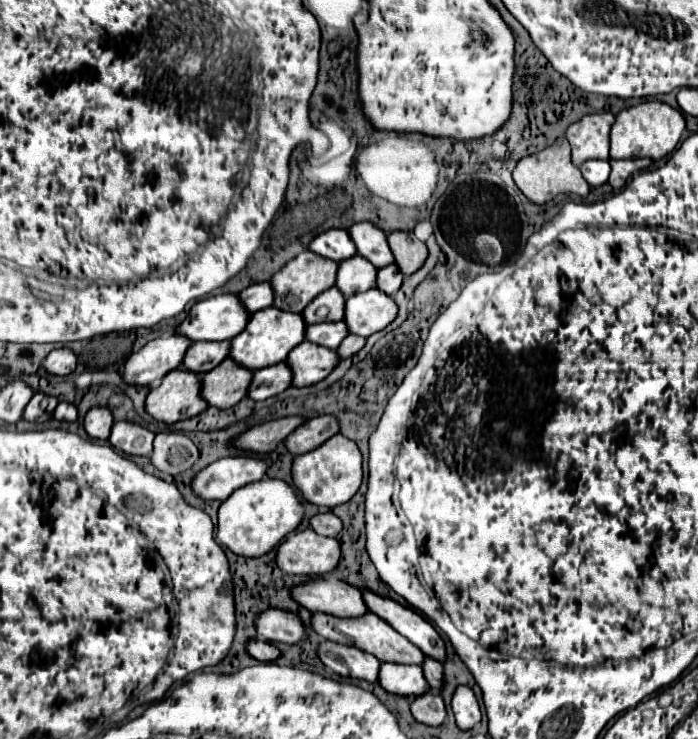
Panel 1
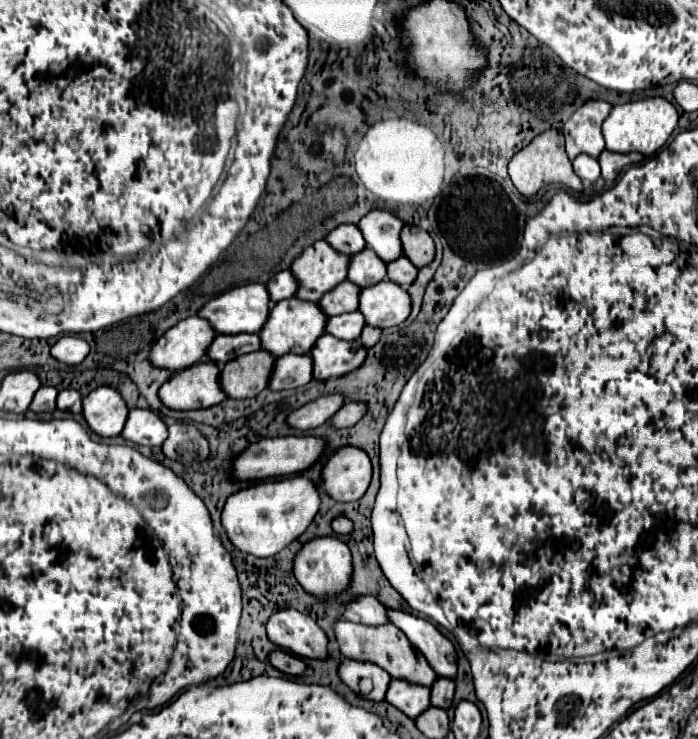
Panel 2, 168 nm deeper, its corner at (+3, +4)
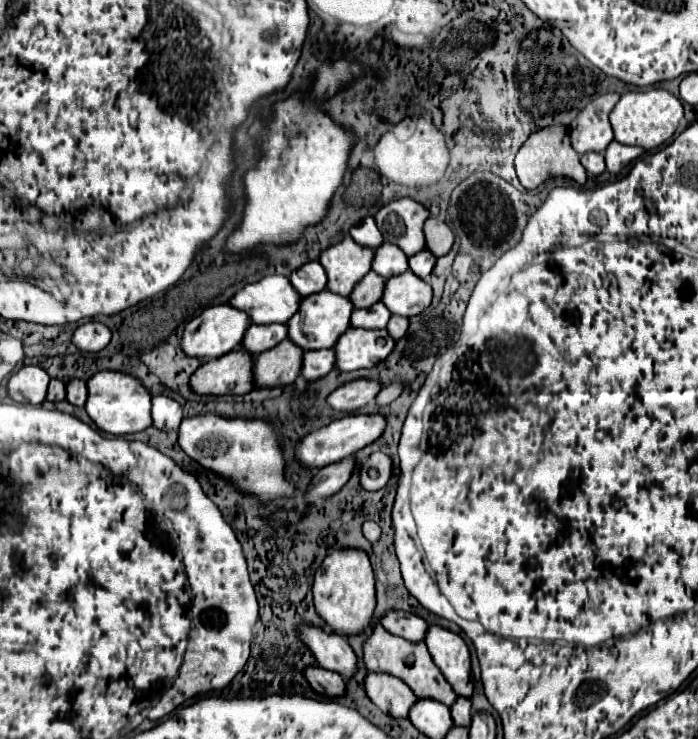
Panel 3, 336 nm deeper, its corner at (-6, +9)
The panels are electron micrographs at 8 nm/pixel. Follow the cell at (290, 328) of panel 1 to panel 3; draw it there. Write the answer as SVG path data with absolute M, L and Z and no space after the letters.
M328 290L312 294L308 298L302 298L302 304L300 304L298 312L288 320L288 338L304 350L334 348L336 340L348 330L352 312L354 312L354 306L352 306L350 298L336 296Z

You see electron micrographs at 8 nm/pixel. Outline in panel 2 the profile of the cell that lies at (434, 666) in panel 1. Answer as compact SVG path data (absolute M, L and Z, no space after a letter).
M439 677L435 681L435 685L431 687L431 703L435 707L441 707L441 709L447 709L451 705L451 699L453 699L453 693L455 693L455 685L451 679L443 679Z

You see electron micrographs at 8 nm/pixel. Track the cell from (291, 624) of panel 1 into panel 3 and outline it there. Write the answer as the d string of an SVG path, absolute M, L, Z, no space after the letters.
M302 626L300 638L314 652L320 668L338 672L344 680L354 678L358 672L358 658L346 638L316 626Z

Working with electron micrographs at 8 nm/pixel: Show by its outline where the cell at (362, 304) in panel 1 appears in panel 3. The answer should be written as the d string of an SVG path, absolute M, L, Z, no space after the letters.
M408 270L400 276L388 278L382 302L392 314L410 318L424 312L430 306L432 286Z

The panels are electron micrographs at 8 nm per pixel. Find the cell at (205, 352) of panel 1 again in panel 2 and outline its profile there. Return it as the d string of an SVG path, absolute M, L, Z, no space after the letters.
M217 335L213 345L207 349L207 359L213 361L217 367L223 367L229 359L235 359L243 353L251 353L259 349L257 335Z

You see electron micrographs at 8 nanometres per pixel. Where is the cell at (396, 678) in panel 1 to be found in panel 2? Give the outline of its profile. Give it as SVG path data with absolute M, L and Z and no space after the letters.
M391 679L391 685L387 689L385 699L391 705L395 705L397 709L401 709L405 715L409 715L411 719L421 715L431 705L427 687L423 687L423 685L407 685L405 681L395 681L395 679Z

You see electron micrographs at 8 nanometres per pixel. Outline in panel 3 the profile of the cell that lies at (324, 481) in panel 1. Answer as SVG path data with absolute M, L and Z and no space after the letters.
M374 452L360 472L360 484L364 486L364 490L374 492L384 488L390 476L392 476L392 458L384 452Z

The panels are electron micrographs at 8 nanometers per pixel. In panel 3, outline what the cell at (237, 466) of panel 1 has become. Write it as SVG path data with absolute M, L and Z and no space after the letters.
M352 414L352 416L344 416L340 420L330 422L324 428L320 428L318 432L312 432L306 438L302 438L302 442L296 448L296 456L298 456L298 460L302 460L306 466L312 466L312 468L328 466L328 464L338 462L344 456L352 456L358 450L362 450L364 446L372 444L376 440L376 436L380 436L384 432L384 424L386 424L386 418L382 414Z

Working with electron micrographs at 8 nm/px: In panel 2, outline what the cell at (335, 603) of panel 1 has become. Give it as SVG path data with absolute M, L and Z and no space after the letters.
M355 597L343 605L343 617L353 623L363 623L363 625L383 625L389 623L387 611L375 597Z

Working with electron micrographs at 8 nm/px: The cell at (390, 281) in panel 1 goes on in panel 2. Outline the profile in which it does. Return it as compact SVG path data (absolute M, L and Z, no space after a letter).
M399 257L399 259L395 259L395 261L391 261L389 265L387 265L387 277L393 281L393 283L397 283L397 285L401 285L403 289L407 289L411 283L413 283L413 279L417 277L417 269L413 267L413 263L409 263L409 259L407 257Z

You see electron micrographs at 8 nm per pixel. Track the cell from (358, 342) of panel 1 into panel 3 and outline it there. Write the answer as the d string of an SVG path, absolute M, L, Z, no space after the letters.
M392 316L390 318L390 322L388 322L388 332L398 340L398 338L402 338L404 334L406 334L406 330L408 330L408 318L404 318L404 316Z

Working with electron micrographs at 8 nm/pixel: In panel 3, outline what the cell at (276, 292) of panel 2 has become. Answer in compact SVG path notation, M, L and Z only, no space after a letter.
M308 262L290 276L292 286L300 292L300 296L310 296L316 292L322 292L326 288L328 276L320 262Z

